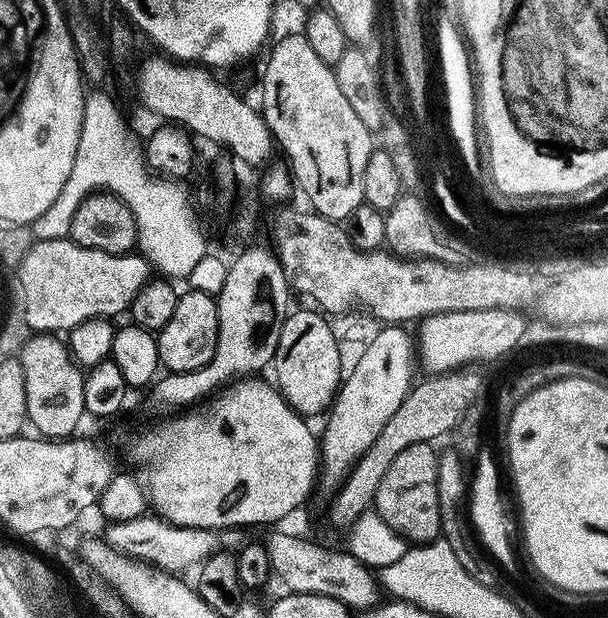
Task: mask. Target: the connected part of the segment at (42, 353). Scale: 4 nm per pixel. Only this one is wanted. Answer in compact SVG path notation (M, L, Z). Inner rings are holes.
M34 335L23 346L19 361L26 379L26 399L29 424L39 430L43 438L64 441L87 416L85 409L85 372L73 358L67 344L57 336ZM60 339L60 340L58 340Z

